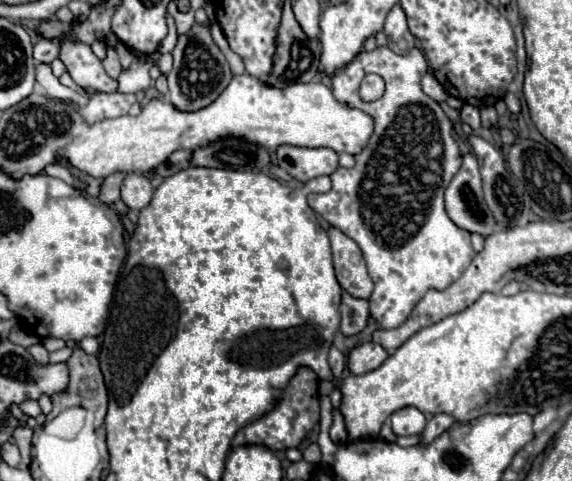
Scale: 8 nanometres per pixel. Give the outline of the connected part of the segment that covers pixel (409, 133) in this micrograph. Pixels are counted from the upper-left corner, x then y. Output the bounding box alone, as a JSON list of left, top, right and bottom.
[307,46,475,328]

